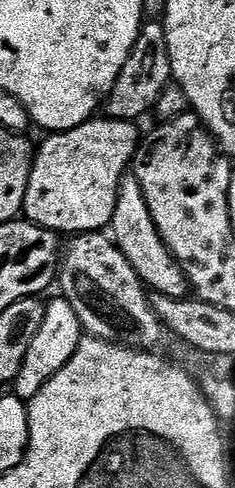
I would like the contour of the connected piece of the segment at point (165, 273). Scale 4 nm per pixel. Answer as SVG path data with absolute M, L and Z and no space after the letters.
M126 177L121 181L121 189L117 193L117 204L111 224L111 238L117 248L131 261L131 269L140 277L149 291L163 293L163 297L190 298L189 278L177 264L177 259L167 249L151 213L147 209L147 201L143 189L136 177Z

